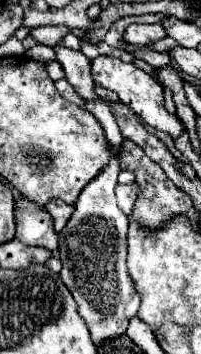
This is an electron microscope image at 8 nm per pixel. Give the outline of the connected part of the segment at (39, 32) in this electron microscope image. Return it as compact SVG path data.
M37 27L33 31L29 31L29 35L39 43L39 45L47 45L47 47L53 47L57 45L65 35L69 33L67 27Z

